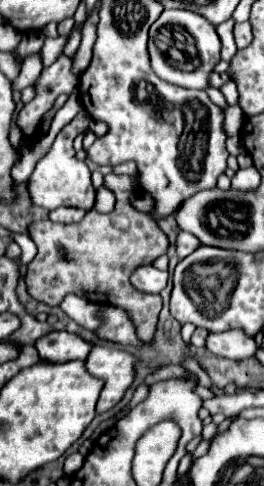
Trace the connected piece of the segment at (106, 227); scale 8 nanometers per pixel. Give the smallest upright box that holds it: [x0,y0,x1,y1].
[28,174,168,342]

